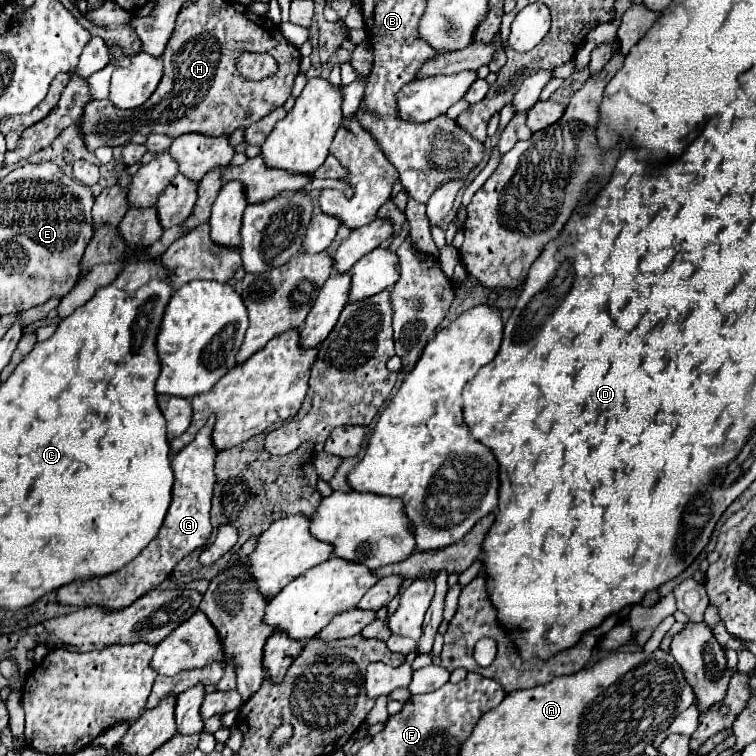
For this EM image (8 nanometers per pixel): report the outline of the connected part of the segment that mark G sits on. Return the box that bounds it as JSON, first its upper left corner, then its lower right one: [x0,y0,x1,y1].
[56,417,216,611]

